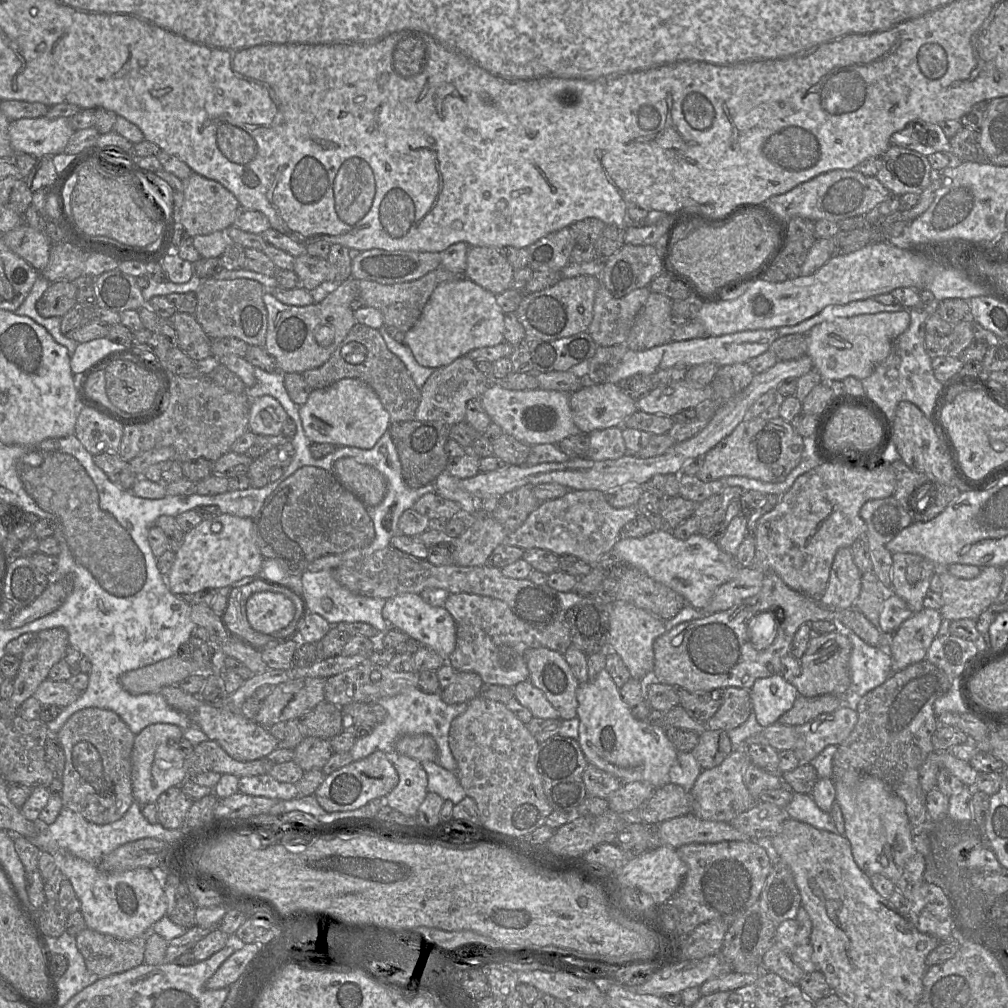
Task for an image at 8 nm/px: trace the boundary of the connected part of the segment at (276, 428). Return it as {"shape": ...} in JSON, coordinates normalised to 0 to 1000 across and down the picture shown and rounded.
{"shape":[[[261,392],[250,396],[247,404],[247,427],[255,432],[277,432],[286,411],[278,399],[270,393]]]}

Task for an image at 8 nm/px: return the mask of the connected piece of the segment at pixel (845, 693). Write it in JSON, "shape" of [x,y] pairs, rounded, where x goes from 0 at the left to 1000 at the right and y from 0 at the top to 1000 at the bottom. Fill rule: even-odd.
{"shape":[[[837,625],[822,629],[807,630],[799,649],[794,654],[795,668],[785,675],[794,690],[809,691],[827,688],[842,692],[844,671],[842,656],[845,639]]]}

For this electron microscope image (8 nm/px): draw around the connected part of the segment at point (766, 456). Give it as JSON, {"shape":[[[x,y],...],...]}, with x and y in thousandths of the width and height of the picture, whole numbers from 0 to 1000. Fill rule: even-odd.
{"shape":[[[741,414],[723,433],[698,451],[698,461],[690,472],[697,478],[724,472],[738,472],[758,478],[776,478],[794,459],[797,444],[798,435],[788,427],[785,420],[775,414]]]}

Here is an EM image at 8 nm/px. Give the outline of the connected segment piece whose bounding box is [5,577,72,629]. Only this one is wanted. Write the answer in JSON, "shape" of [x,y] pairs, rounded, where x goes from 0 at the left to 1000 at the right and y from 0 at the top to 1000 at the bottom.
{"shape":[[[69,572],[51,576],[44,587],[30,600],[20,603],[15,610],[7,613],[6,621],[11,624],[19,623],[53,608],[63,599],[70,584],[71,575]]]}

